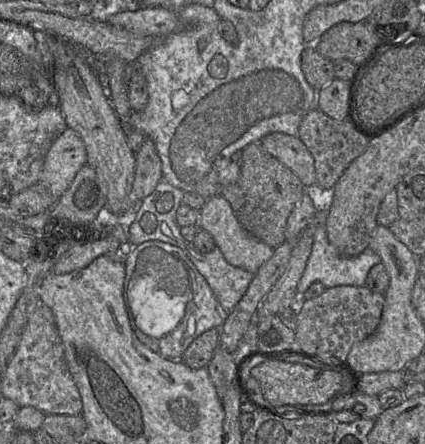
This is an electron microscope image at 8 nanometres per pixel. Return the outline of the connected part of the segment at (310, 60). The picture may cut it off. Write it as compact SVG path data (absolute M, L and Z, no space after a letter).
M307 45L301 53L301 69L307 82L320 90L334 78L333 62L320 55L313 45Z

